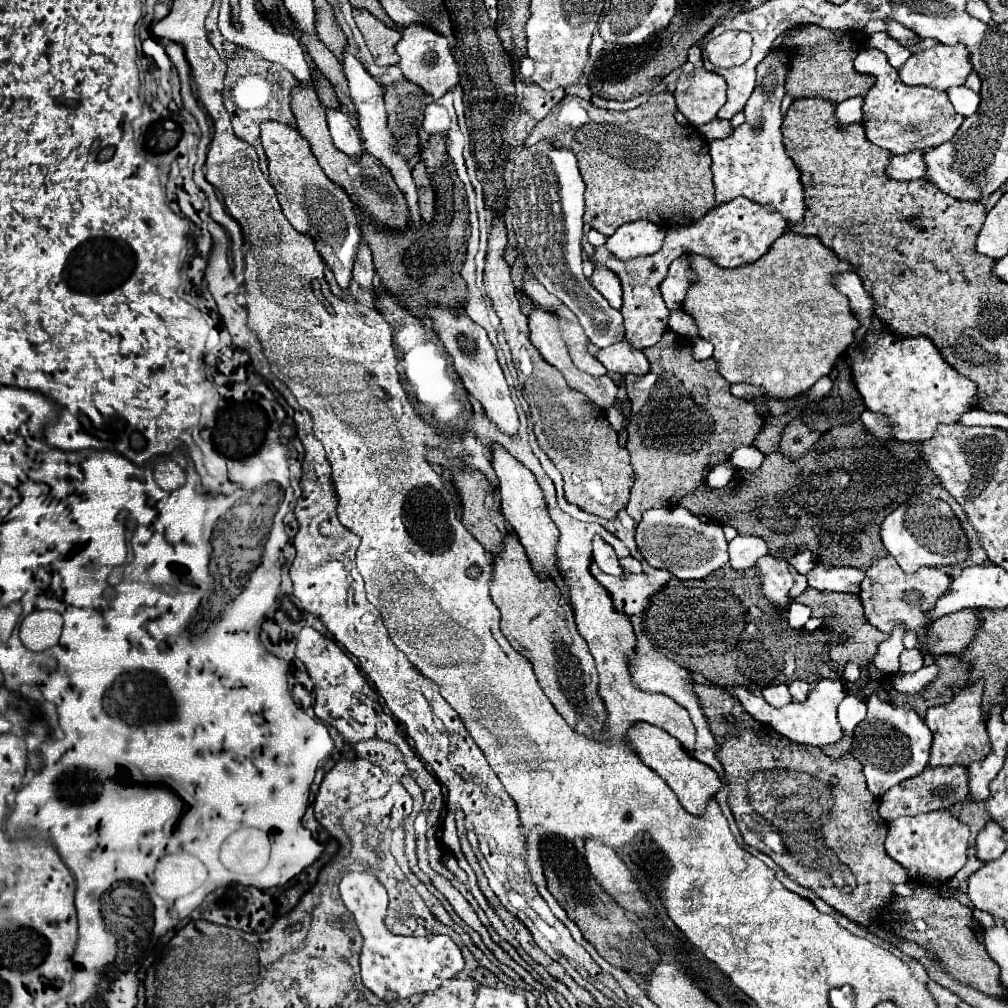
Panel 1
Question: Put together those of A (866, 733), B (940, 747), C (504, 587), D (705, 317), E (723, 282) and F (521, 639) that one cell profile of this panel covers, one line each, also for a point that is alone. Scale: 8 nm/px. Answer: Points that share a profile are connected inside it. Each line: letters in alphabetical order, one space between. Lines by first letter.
A
B
C F
D E

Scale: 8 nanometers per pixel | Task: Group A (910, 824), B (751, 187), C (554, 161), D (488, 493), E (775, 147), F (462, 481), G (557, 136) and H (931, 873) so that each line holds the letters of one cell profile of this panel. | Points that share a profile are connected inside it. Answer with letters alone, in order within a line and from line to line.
A H
B E
C
D F
G

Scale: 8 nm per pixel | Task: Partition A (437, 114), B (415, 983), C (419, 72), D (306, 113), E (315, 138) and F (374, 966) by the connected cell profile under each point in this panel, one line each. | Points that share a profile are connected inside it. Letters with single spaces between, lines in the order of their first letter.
A
B F
C
D E

